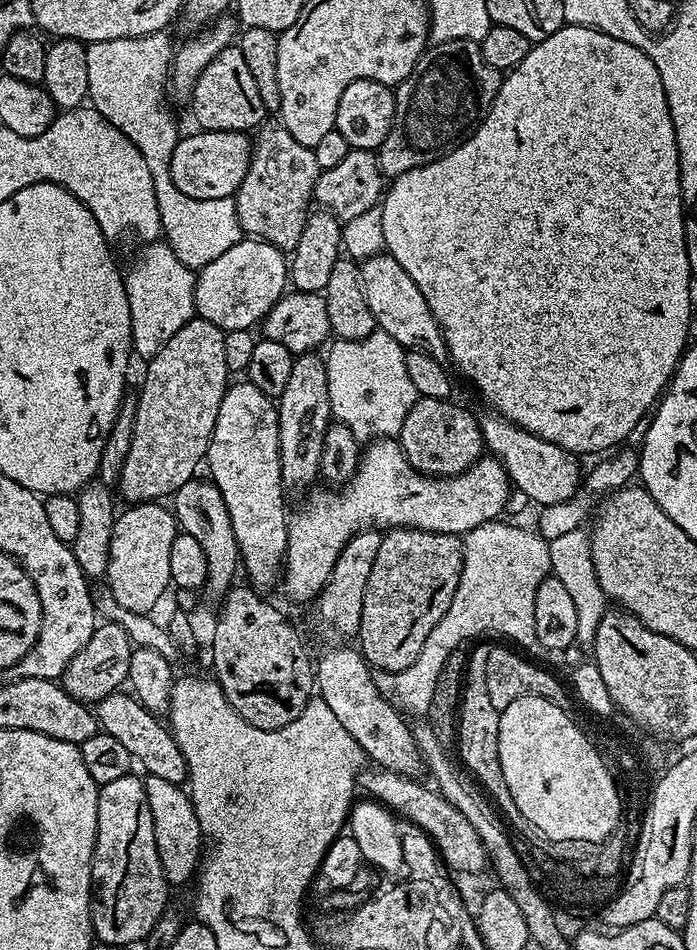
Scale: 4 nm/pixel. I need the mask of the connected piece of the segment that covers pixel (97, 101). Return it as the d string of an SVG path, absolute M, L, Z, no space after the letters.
M167 31L155 32L149 36L134 38L114 38L106 42L94 42L86 47L86 74L88 75L88 100L96 107L100 116L105 116L113 124L119 135L130 138L134 146L142 154L150 174L154 178L154 198L158 198L158 214L160 215L160 231L163 239L178 254L178 262L193 270L206 267L226 250L245 239L246 233L238 222L238 210L233 197L186 198L178 186L170 178L170 158L174 154L176 141L180 139L181 129L176 129L176 120L168 113L168 96L170 97L170 69L174 55L174 43Z

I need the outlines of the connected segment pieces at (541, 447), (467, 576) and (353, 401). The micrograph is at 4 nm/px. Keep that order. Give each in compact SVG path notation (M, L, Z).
M488 414L480 420L480 432L484 435L485 449L503 464L508 472L511 487L524 496L529 496L537 506L562 503L571 500L582 481L582 468L573 453L565 448L546 442L541 436L527 432L511 424L505 416Z
M497 518L488 521L487 524L478 526L474 530L463 533L464 545L464 569L458 582L458 590L454 590L454 602L450 602L450 610L442 614L438 626L430 630L425 645L422 646L422 654L400 672L375 671L373 680L378 690L392 704L407 715L427 715L434 698L434 689L441 676L441 670L446 664L446 658L450 658L452 651L461 647L471 636L480 636L489 631L497 632L505 636L513 645L521 649L533 647L536 644L536 631L534 630L534 594L538 594L538 586L552 571L550 566L550 550L548 541L540 536L539 532L531 528L519 528L516 524L503 524L503 519Z
M379 330L371 332L369 336L361 340L337 339L332 343L327 345L329 348L328 352L326 351L324 365L333 417L348 427L360 442L399 437L402 422L406 422L406 414L410 414L410 410L418 399L414 390L414 382L410 382L410 374L406 371L406 358L404 357L406 349L397 340L390 338L390 334Z

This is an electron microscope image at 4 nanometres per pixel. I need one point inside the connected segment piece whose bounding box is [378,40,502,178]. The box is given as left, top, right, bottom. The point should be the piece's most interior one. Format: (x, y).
(453, 86)

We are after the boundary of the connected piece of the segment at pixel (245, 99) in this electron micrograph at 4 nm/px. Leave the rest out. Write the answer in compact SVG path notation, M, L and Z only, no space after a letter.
M230 46L198 74L198 82L192 87L190 97L192 112L201 129L206 132L251 133L265 123L266 113L262 97L258 95L258 85L246 67L239 46Z

